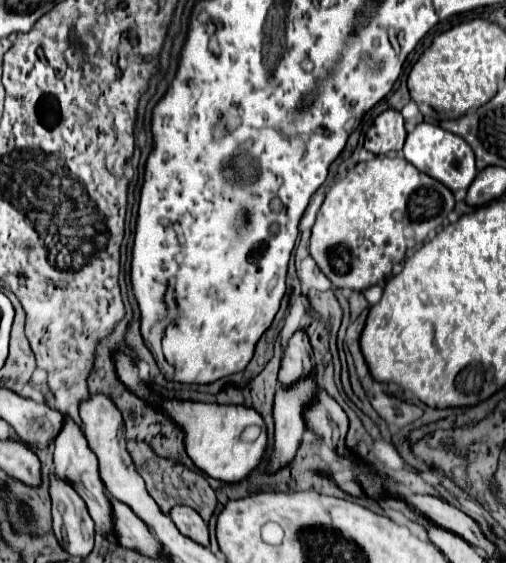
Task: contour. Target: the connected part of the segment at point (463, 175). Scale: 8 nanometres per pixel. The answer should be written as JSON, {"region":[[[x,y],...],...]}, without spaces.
{"region":[[[422,122],[416,126],[414,132],[408,134],[406,144],[404,144],[404,158],[412,162],[420,172],[440,180],[444,186],[448,186],[452,192],[456,190],[466,190],[470,182],[476,176],[476,166],[474,166],[474,152],[462,140],[460,136],[454,136],[452,132],[446,132],[444,128],[436,124]]]}

